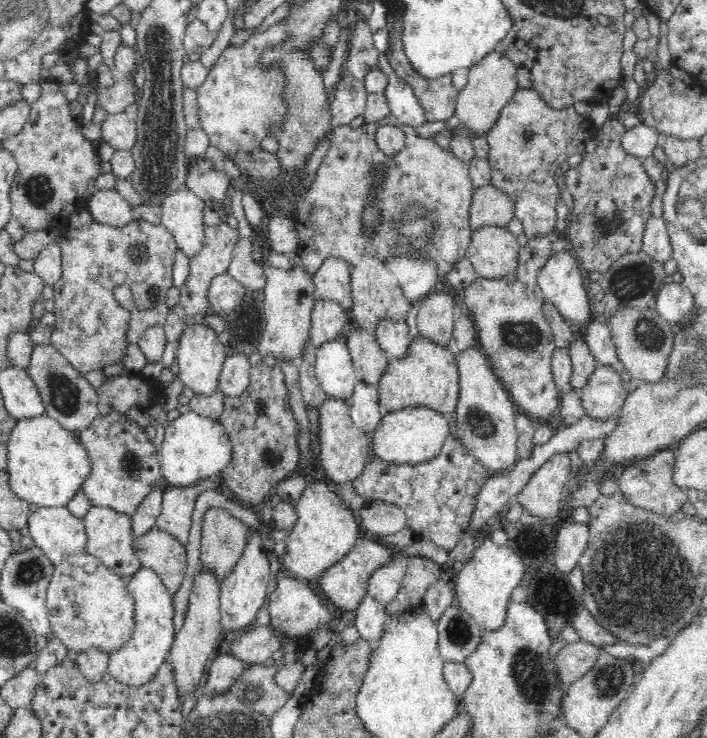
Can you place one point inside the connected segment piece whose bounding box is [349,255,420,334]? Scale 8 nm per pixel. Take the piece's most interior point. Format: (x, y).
(375, 290)

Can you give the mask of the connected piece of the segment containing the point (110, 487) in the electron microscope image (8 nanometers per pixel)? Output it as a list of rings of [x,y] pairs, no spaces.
[[[99,410],[90,426],[80,430],[77,437],[90,458],[90,474],[82,482],[81,490],[91,500],[92,505],[108,507],[131,516],[145,496],[150,492],[161,491],[164,482],[156,444],[148,438],[145,428],[140,428],[134,420],[130,420],[124,411],[112,410],[108,414],[100,414]]]

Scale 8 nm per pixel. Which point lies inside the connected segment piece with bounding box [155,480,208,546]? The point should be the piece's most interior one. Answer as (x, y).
(177, 504)

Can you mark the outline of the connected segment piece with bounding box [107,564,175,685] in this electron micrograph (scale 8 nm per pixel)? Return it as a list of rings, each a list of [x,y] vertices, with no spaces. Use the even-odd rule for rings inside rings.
[[[141,564],[125,581],[134,603],[133,631],[126,642],[109,652],[107,670],[122,683],[139,685],[158,670],[170,652],[175,635],[173,600],[160,575],[150,567]]]

